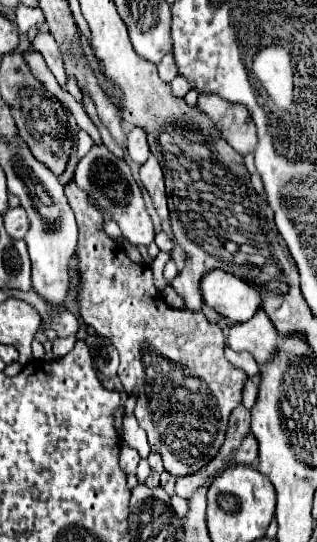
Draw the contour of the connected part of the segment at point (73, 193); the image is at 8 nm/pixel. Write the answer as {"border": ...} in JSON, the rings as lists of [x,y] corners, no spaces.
{"border":[[[68,183],[66,197],[76,215],[80,231],[74,257],[78,263],[78,291],[74,301],[80,309],[80,319],[92,325],[98,335],[108,337],[110,343],[118,349],[118,379],[128,395],[138,393],[134,415],[148,435],[152,451],[158,451],[162,455],[166,471],[176,477],[194,473],[218,453],[224,441],[228,415],[242,399],[246,373],[224,359],[226,339],[218,325],[208,323],[202,313],[176,311],[164,303],[160,291],[154,287],[150,267],[132,263],[124,253],[124,247],[104,233],[104,217],[100,209],[88,201],[86,193],[80,191],[76,183]]]}

